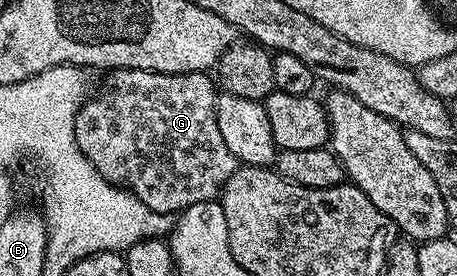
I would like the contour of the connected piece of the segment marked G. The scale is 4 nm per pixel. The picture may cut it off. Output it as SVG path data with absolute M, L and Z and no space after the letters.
M115 69L104 74L105 82L101 85L101 90L97 94L90 96L81 104L81 110L75 115L73 120L73 131L75 133L75 143L79 151L95 167L103 179L110 181L112 185L119 185L122 189L128 189L143 202L151 211L160 213L180 214L182 209L191 207L195 203L214 200L220 194L222 187L231 179L231 175L237 168L239 162L231 151L227 151L227 143L223 143L223 135L219 135L219 123L215 119L215 81L208 72L203 73L152 73L142 69Z

